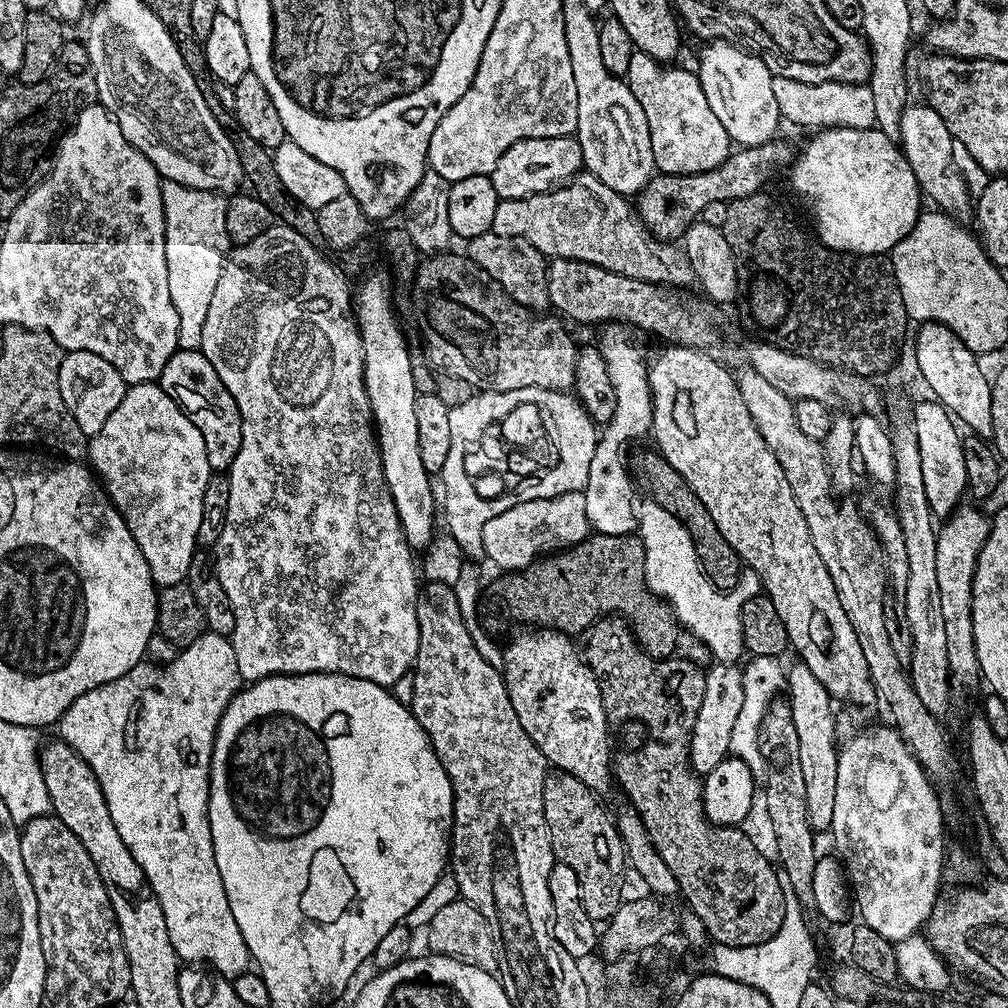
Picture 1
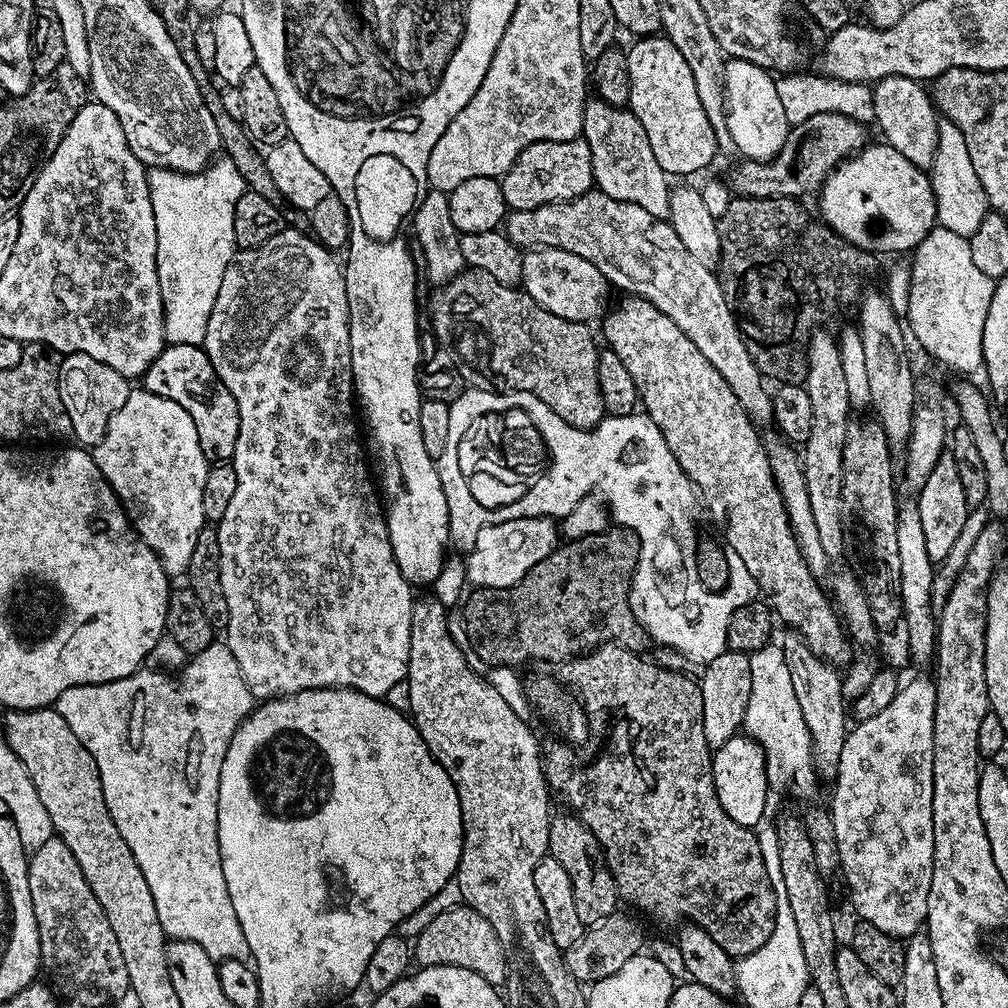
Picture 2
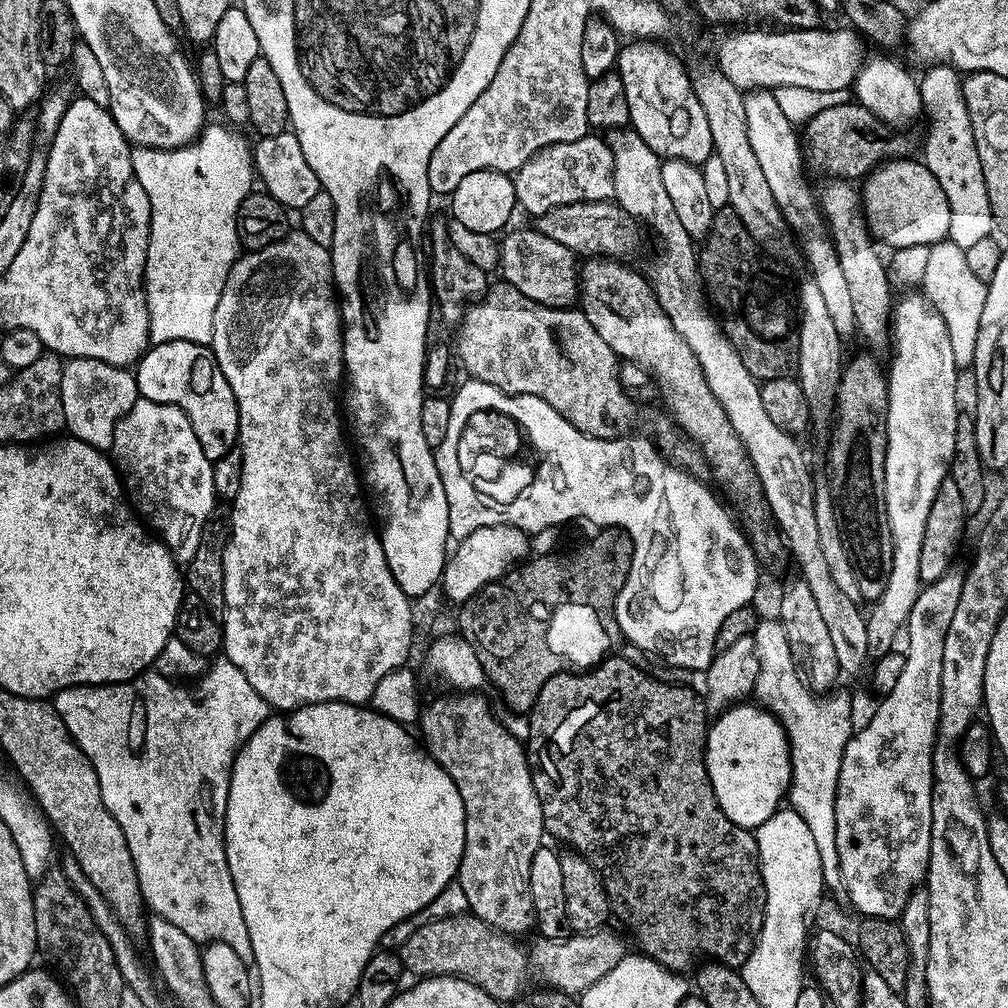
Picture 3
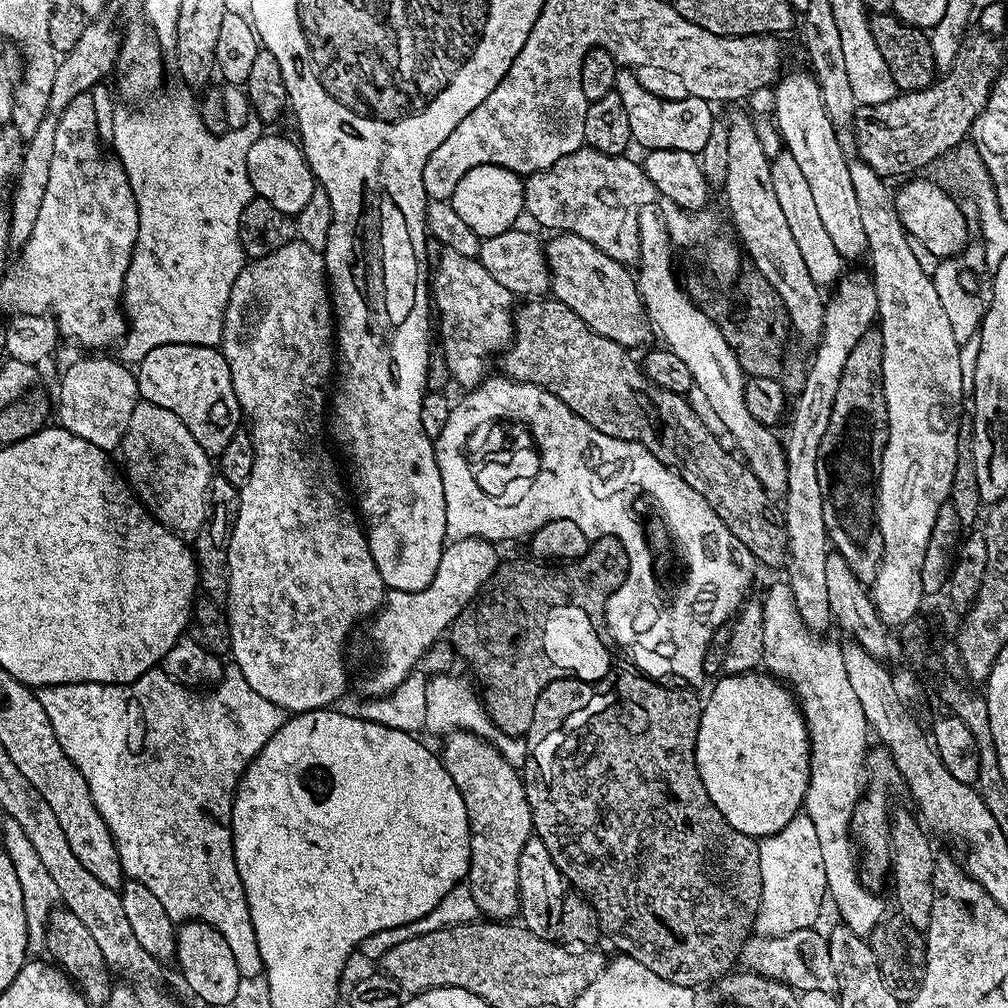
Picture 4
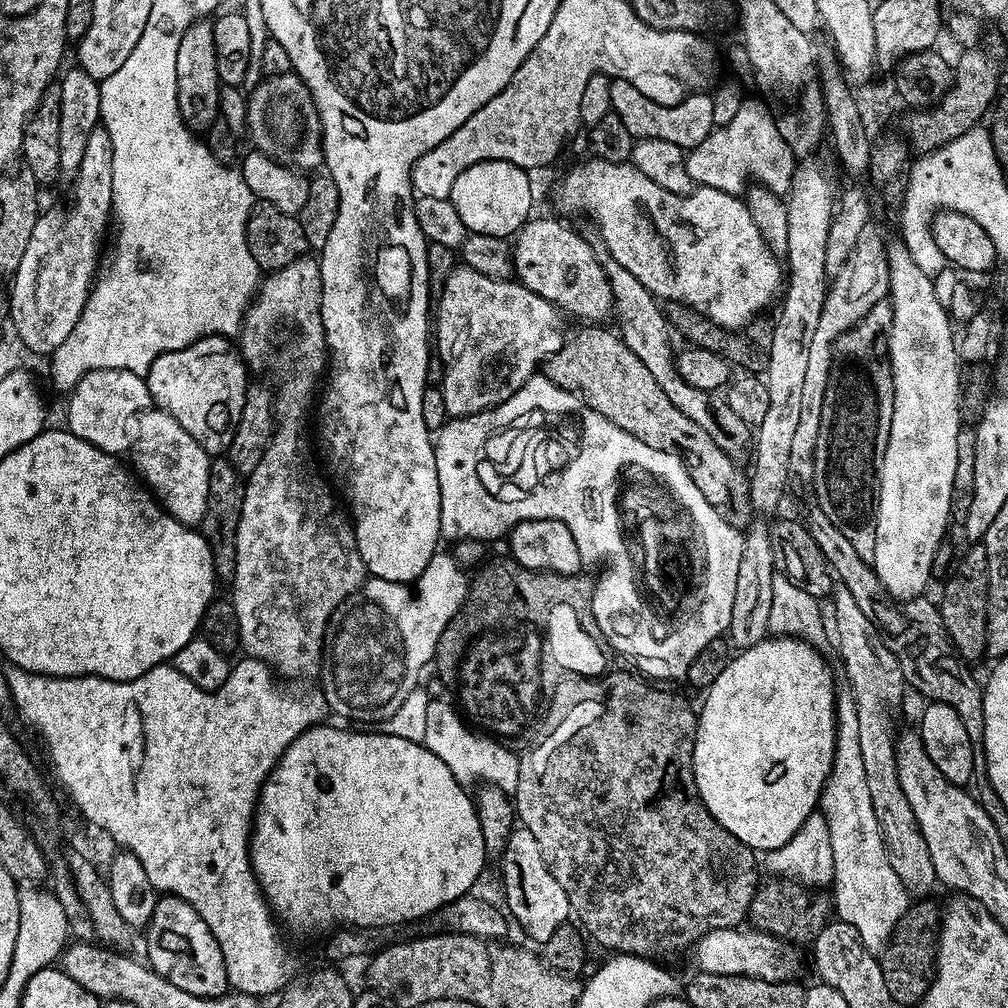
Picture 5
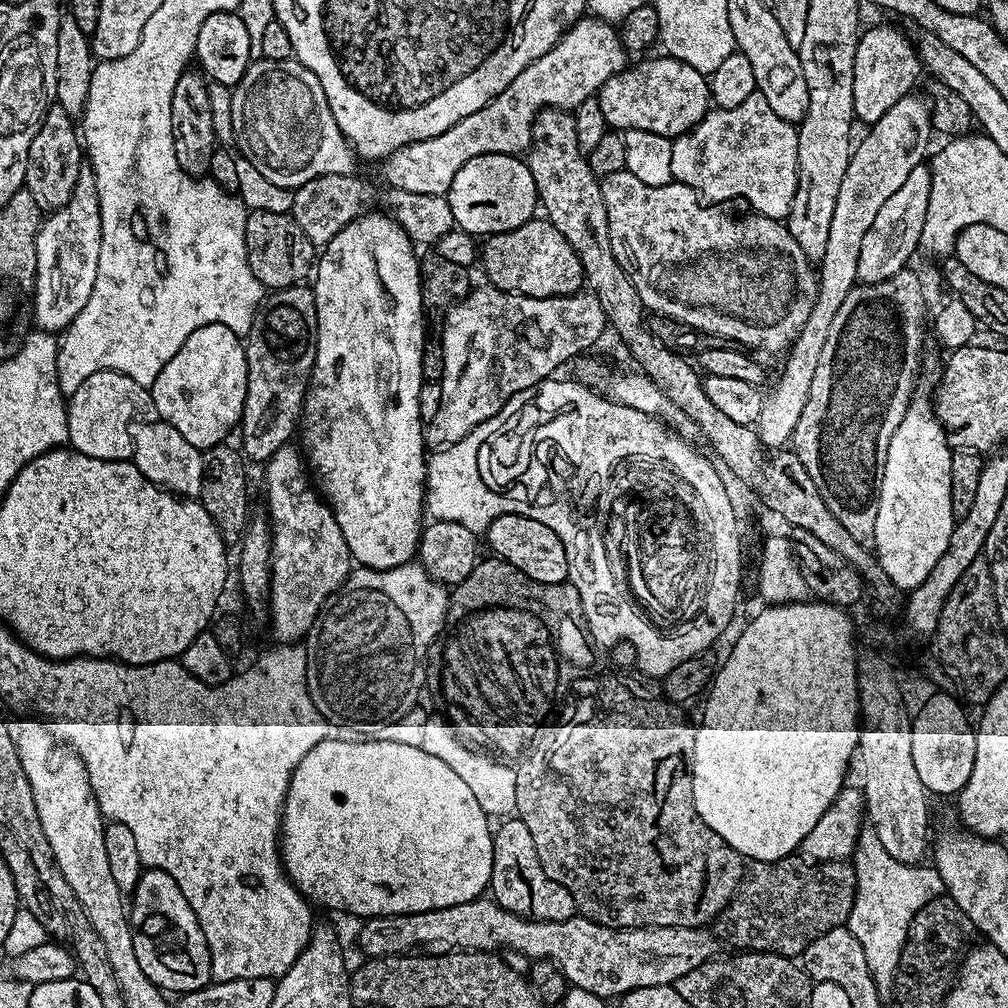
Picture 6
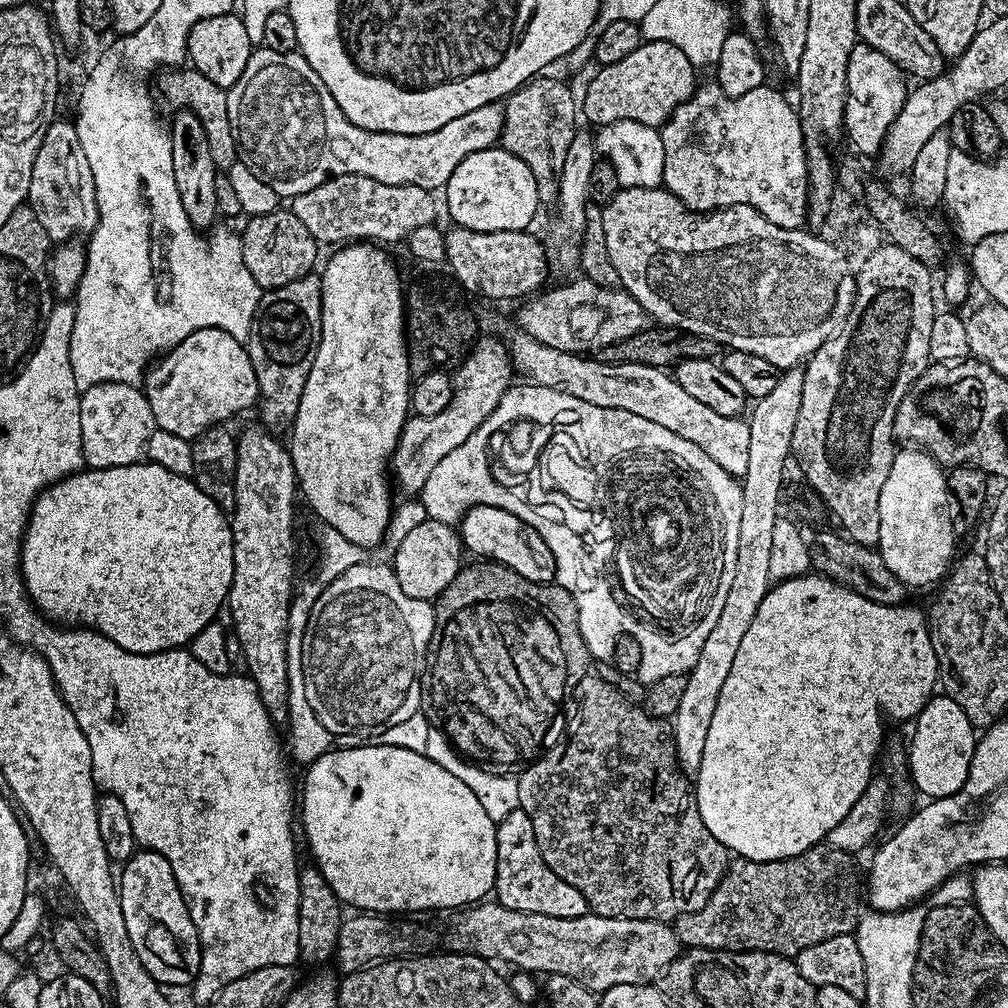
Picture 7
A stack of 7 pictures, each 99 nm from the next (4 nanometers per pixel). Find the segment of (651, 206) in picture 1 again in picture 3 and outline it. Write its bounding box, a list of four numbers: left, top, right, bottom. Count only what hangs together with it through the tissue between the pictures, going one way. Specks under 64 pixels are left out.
[802,102,909,182]

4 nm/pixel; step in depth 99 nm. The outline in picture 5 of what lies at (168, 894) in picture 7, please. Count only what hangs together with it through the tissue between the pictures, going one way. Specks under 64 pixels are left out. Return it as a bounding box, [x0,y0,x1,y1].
[146,895,229,996]

